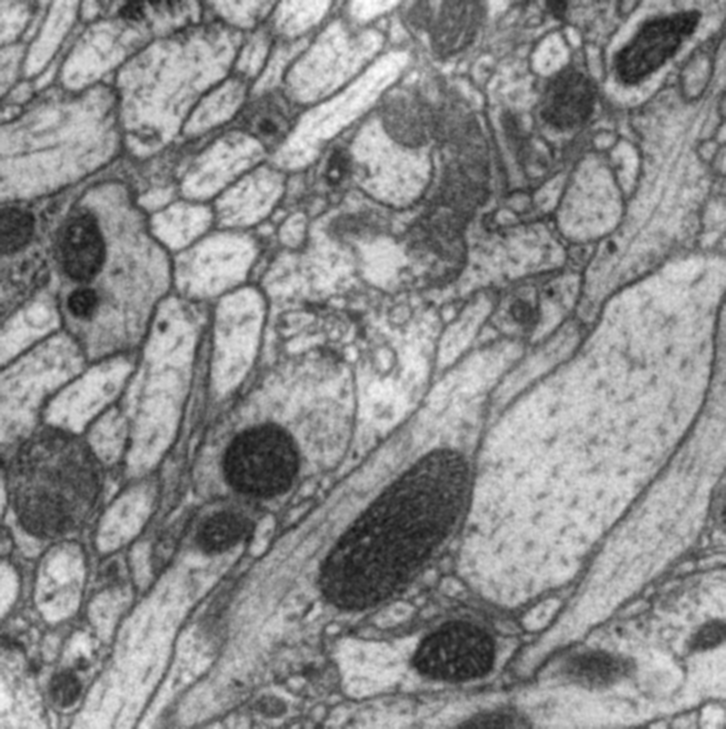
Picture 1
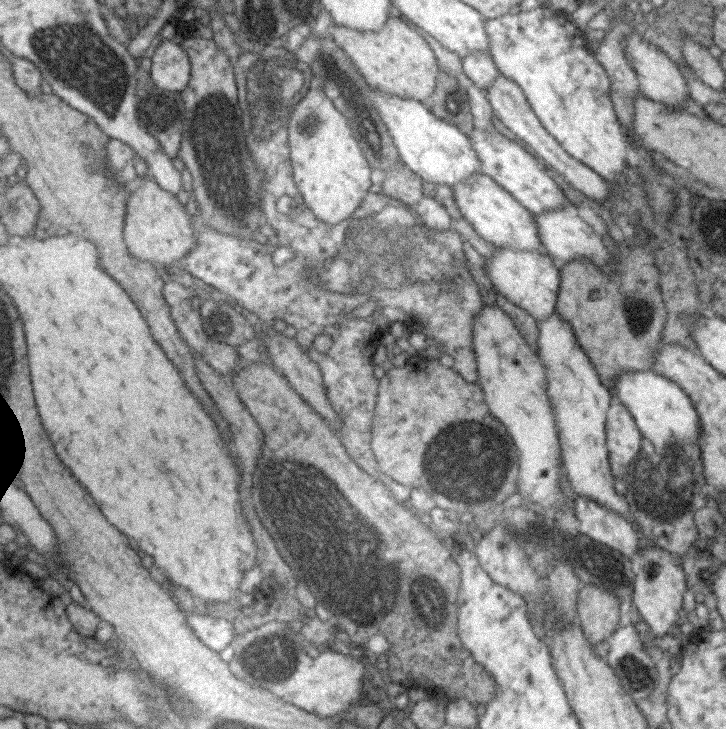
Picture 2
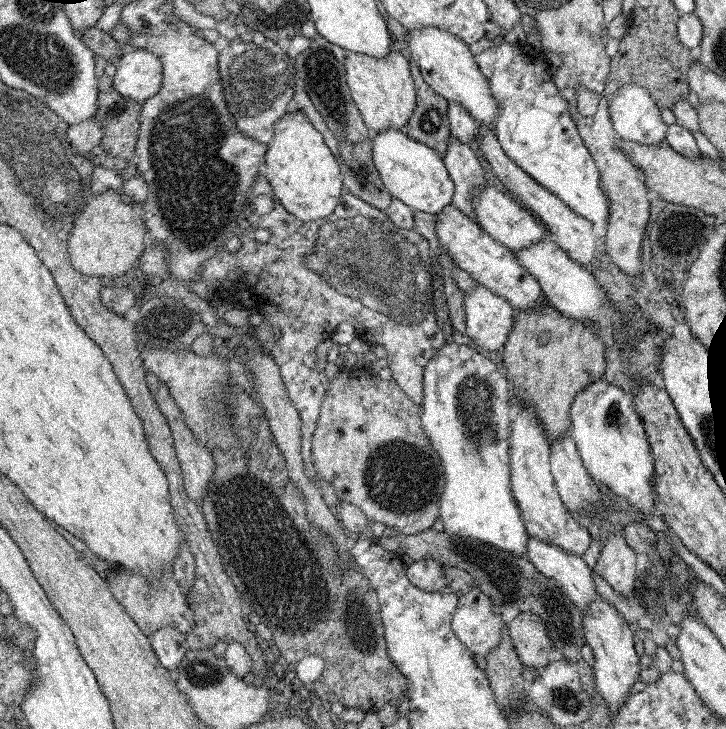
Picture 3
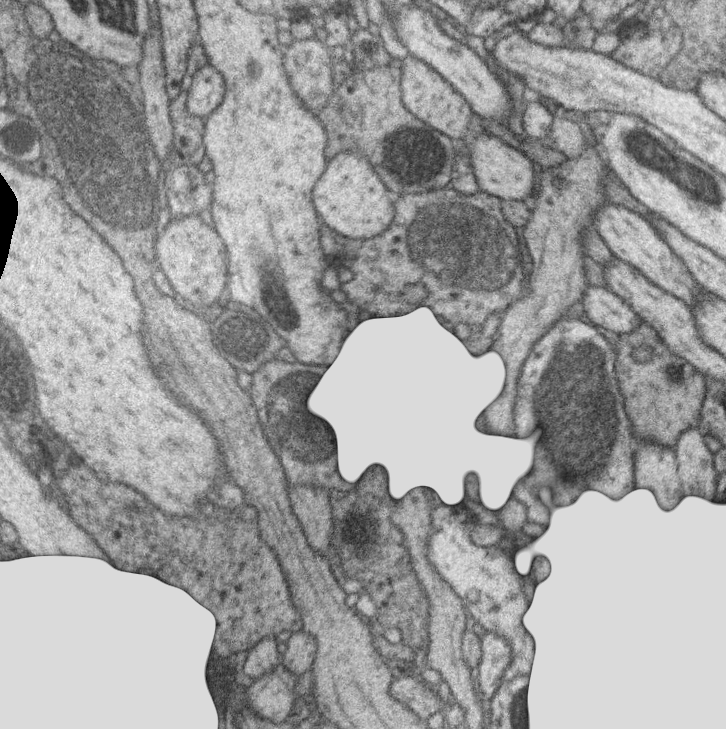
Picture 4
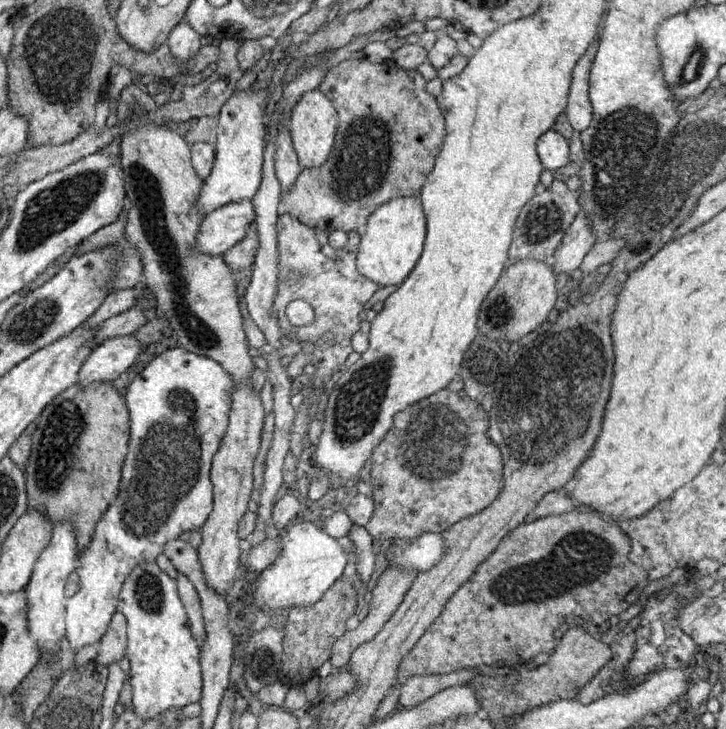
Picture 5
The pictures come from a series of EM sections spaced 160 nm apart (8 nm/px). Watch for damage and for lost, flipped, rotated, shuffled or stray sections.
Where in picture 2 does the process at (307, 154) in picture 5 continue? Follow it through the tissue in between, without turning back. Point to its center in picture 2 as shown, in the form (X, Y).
(398, 62)

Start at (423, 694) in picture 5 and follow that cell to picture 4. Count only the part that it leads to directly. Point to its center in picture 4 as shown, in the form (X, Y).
(299, 656)

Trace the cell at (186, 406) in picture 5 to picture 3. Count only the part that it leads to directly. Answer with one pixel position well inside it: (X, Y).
(466, 408)

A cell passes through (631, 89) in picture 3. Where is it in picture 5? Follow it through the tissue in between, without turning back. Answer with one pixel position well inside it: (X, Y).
(6, 133)

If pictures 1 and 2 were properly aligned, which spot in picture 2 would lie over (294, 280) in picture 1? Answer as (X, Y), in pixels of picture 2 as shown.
(438, 290)

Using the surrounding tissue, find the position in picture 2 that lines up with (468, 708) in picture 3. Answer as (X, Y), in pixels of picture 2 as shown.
(538, 697)

